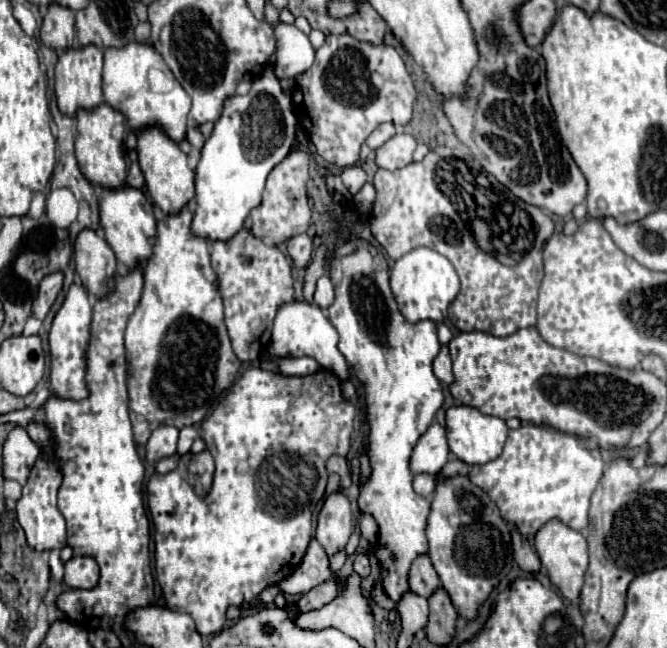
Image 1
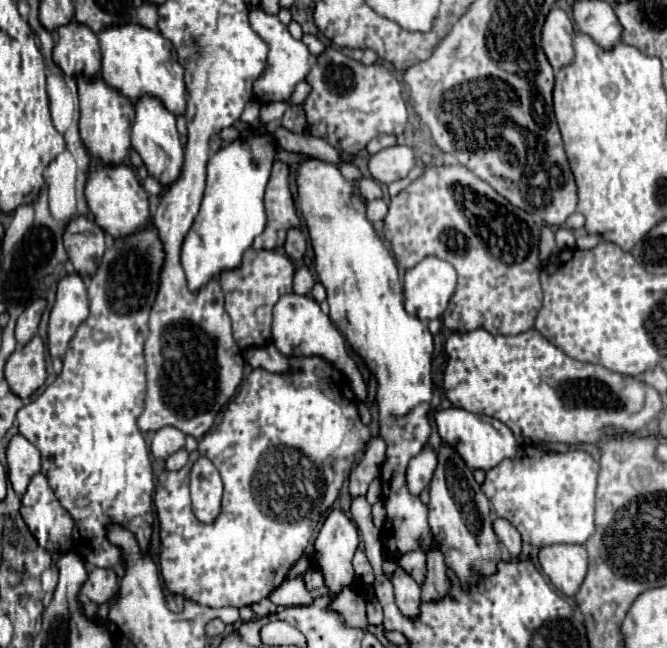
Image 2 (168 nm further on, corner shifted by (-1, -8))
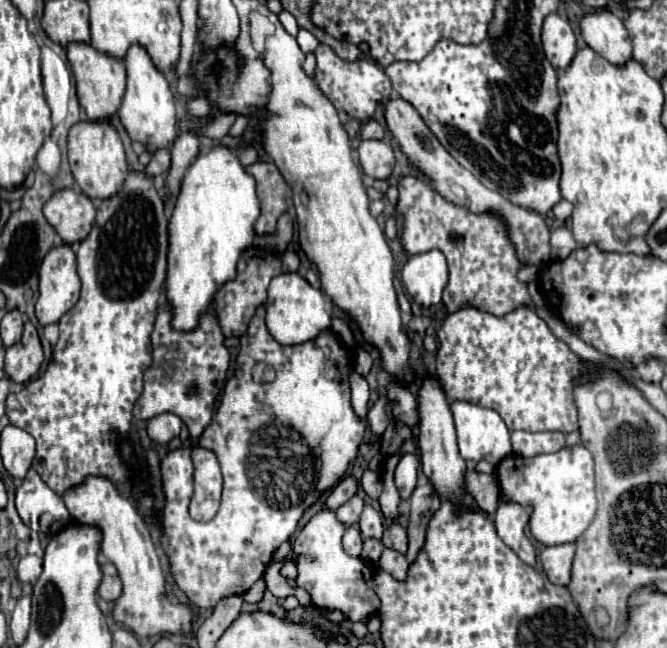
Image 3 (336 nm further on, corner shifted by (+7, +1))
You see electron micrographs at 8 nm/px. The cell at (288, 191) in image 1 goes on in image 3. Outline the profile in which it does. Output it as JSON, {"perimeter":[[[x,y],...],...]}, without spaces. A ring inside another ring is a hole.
{"perimeter":[[[258,159],[248,165],[246,171],[256,179],[256,193],[262,205],[254,231],[258,235],[268,235],[274,231],[278,217],[292,207],[292,191],[272,161]]]}

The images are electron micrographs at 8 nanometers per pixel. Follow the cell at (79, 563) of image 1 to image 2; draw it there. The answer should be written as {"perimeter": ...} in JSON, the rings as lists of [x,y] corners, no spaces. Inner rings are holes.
{"perimeter":[[[94,568],[90,570],[86,584],[82,586],[82,594],[86,594],[96,604],[104,604],[116,598],[118,588],[120,588],[120,580],[116,572],[106,568]]]}

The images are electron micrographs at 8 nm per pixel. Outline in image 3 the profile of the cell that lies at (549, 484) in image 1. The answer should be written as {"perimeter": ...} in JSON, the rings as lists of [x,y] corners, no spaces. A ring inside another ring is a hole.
{"perimeter":[[[584,445],[564,447],[556,453],[536,457],[522,457],[512,453],[496,465],[494,473],[498,481],[500,499],[504,503],[532,507],[528,527],[530,533],[544,545],[576,541],[594,519],[594,461]]]}

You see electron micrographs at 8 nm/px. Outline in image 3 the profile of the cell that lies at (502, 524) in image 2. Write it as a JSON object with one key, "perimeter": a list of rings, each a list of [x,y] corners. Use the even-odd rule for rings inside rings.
{"perimeter":[[[470,467],[468,475],[466,475],[466,485],[468,485],[470,495],[476,499],[478,507],[484,513],[496,513],[496,509],[498,509],[498,487],[496,487],[494,475],[476,473]]]}

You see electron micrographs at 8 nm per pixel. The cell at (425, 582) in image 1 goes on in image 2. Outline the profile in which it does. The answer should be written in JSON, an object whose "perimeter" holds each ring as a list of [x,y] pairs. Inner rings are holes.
{"perimeter":[[[422,550],[406,552],[404,556],[398,558],[398,566],[404,568],[418,584],[422,584],[424,574],[426,574],[426,554]]]}

